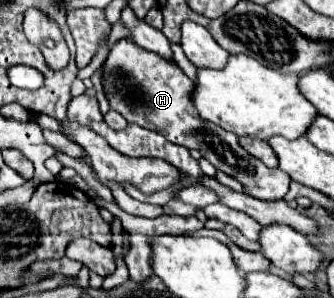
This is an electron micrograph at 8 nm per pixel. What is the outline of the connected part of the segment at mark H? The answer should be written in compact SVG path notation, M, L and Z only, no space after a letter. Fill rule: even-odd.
M119 39L111 47L101 67L101 83L111 103L111 109L119 111L129 123L137 123L145 129L159 131L171 143L185 145L187 149L199 149L201 155L219 169L215 175L219 183L233 191L243 192L244 188L240 184L243 183L247 193L257 199L263 201L283 199L283 195L289 191L289 183L291 183L289 175L283 175L283 171L279 171L277 167L269 169L259 159L243 151L235 135L199 117L199 113L191 103L191 89L193 89L191 79L195 79L195 65L185 57L179 43L171 43L171 49L175 61L163 59L153 51L143 51L143 47L139 47L131 39ZM179 67L183 67L183 71Z

